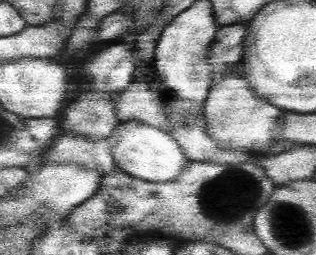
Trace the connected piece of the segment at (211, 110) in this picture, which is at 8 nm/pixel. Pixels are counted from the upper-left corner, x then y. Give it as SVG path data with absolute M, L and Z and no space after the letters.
M242 67L234 69L234 73L226 75L218 83L212 83L206 103L203 105L206 133L222 149L230 151L248 151L254 146L272 147L270 141L280 140L283 119L282 109L274 107L252 95L253 90L242 74Z

